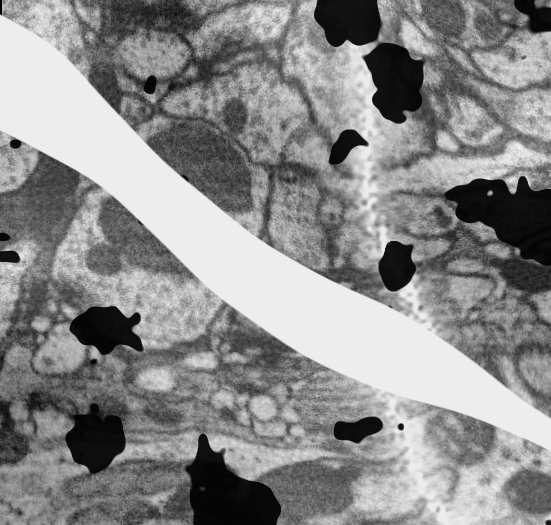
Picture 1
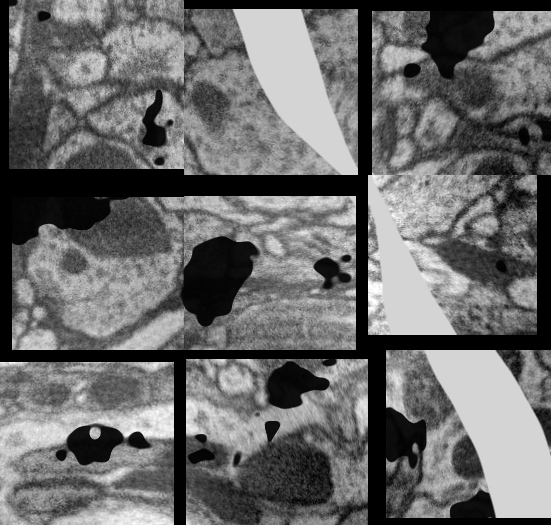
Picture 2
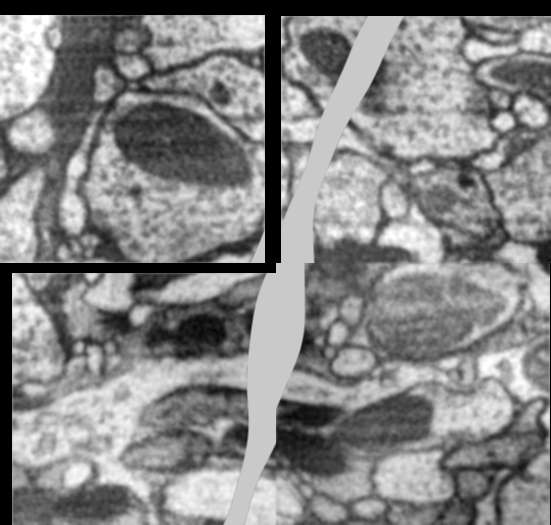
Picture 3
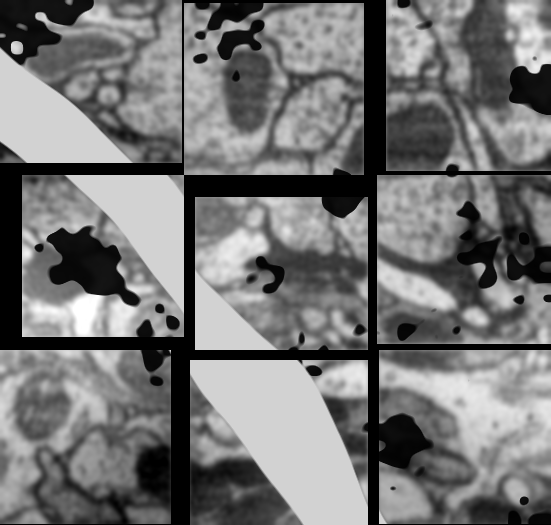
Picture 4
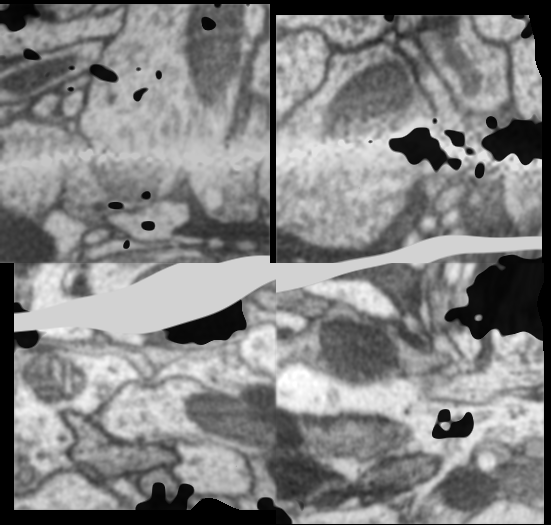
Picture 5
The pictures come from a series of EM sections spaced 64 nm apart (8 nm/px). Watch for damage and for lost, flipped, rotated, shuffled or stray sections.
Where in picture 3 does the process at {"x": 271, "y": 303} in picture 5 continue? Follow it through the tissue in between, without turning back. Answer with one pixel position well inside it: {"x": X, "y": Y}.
{"x": 351, "y": 310}

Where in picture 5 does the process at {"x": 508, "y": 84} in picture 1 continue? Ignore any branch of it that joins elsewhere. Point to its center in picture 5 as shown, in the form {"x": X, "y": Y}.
{"x": 0, "y": 34}

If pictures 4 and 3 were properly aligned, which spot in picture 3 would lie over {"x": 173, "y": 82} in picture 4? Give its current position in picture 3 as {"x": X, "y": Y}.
{"x": 449, "y": 100}

